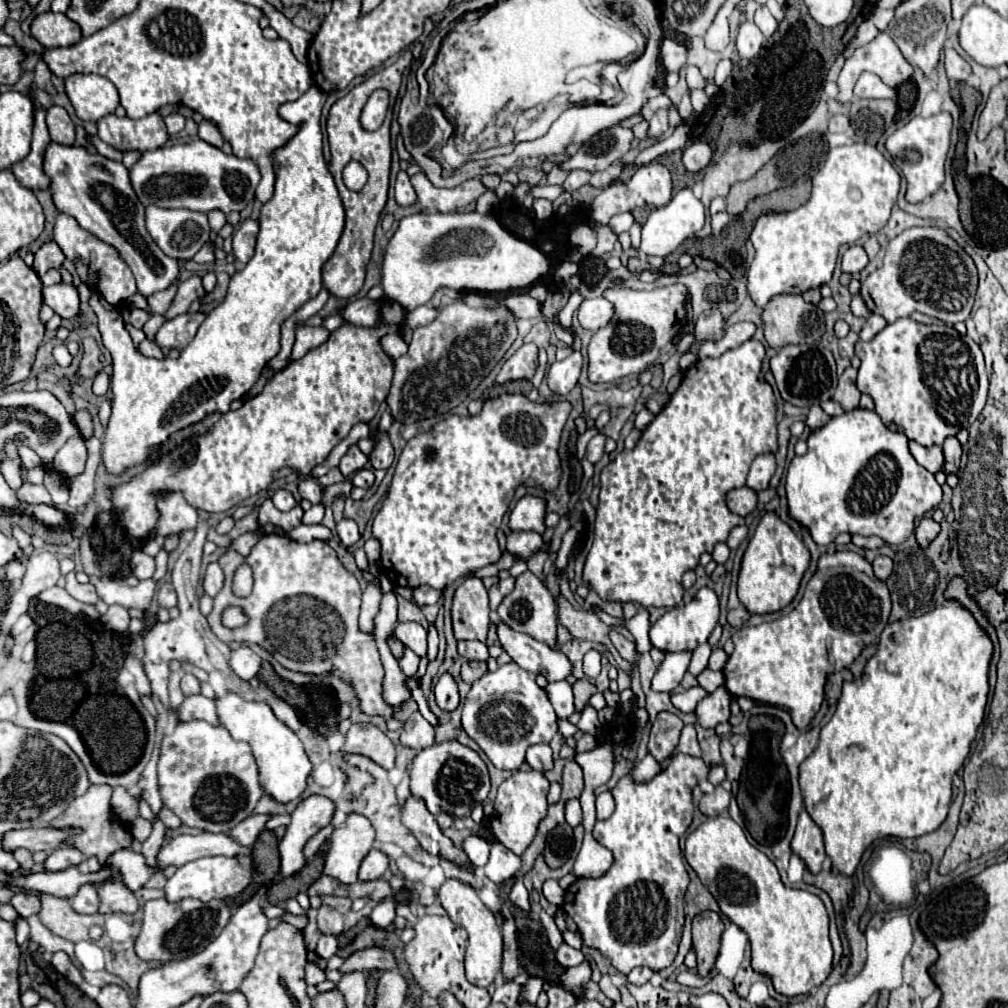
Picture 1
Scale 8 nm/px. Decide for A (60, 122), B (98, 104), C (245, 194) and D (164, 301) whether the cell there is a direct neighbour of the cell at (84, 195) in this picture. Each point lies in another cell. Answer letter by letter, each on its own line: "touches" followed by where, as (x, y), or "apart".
A: touches (61, 143)
B: apart
C: touches (134, 190)
D: touches (160, 290)

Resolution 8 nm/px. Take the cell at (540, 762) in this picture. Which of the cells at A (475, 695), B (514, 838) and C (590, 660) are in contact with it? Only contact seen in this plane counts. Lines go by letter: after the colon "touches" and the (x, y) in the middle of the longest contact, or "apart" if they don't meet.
A: touches (533, 745)
B: touches (535, 770)
C: apart

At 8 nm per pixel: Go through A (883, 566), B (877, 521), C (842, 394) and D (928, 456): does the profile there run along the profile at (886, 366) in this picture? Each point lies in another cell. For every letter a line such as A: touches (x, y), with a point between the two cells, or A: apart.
A: apart
B: touches (889, 427)
C: touches (855, 382)
D: touches (924, 445)

